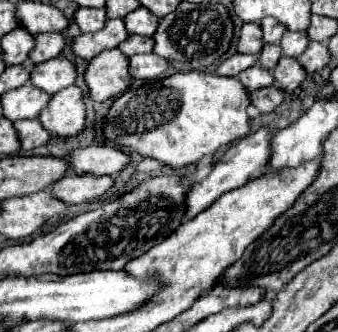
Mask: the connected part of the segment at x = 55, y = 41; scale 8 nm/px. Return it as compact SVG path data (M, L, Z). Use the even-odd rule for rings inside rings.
M52 32L52 34L40 34L36 36L36 46L30 52L30 60L34 64L46 62L50 58L56 58L62 54L62 50L66 48L66 38L60 32Z

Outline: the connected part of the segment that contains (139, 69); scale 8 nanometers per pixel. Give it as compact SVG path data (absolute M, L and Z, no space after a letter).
M136 54L130 58L132 76L134 78L158 78L168 70L168 60L156 56L156 54Z

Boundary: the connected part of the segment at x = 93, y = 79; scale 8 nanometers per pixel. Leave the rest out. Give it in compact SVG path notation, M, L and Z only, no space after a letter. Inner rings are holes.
M114 48L92 58L86 70L86 82L94 102L118 98L120 94L130 90L134 82L128 72L128 56Z

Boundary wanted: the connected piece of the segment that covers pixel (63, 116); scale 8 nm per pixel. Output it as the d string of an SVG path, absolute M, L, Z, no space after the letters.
M68 86L52 96L52 102L40 112L40 122L54 136L76 136L86 122L84 94L78 86Z

